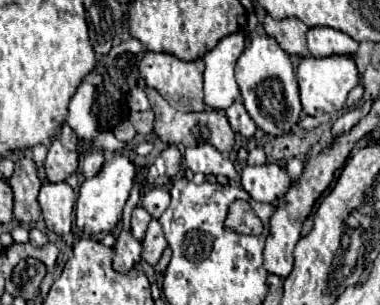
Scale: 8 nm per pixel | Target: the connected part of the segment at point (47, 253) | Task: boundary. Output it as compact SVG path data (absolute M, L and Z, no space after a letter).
M47 242L45 246L41 246L41 248L35 248L31 246L29 243L23 244L23 246L27 248L30 247L30 257L39 258L45 266L55 266L55 260L57 260L57 254L59 254L59 250L51 244L51 242Z

